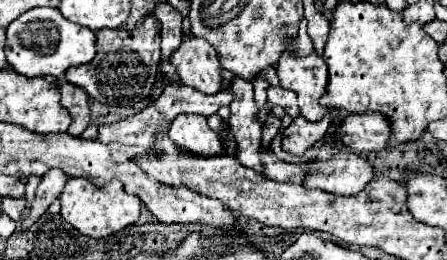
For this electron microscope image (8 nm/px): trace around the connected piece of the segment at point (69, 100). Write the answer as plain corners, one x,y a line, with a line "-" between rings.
59,78
57,80
59,88
61,88
61,104
71,112
73,124
71,124
71,134
73,136
81,136
83,130
89,126
91,122
91,110
89,110
89,96
85,94
85,90
77,88
75,84
69,84
67,80

